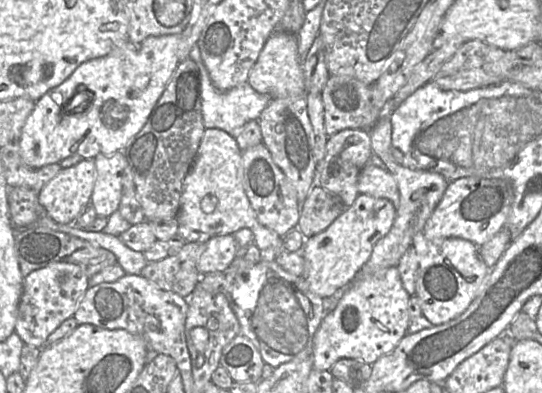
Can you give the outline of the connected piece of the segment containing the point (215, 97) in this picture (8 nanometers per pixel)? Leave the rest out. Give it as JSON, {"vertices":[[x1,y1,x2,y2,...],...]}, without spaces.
{"vertices":[[196,45,191,49,190,57,197,63,200,70,202,117,205,128,221,129,232,137,236,137,244,125,249,121,257,120,263,109,272,101,270,96,256,92,247,82,227,91,217,90,211,83]]}

